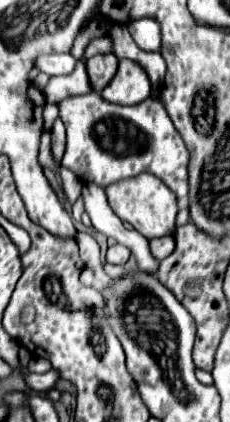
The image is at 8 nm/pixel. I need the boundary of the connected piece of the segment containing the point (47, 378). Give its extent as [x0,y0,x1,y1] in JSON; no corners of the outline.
[22,370,58,392]

